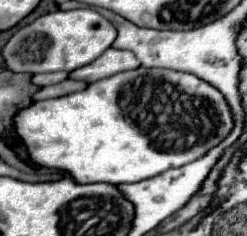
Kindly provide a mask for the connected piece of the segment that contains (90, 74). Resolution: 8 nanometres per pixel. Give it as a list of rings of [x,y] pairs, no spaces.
[[[110,47],[106,53],[102,53],[102,57],[98,57],[90,65],[84,65],[82,69],[76,69],[76,71],[68,73],[68,79],[78,79],[78,81],[92,83],[92,81],[110,77],[114,73],[136,69],[136,67],[138,67],[138,59],[130,51],[118,51],[118,49]]]

